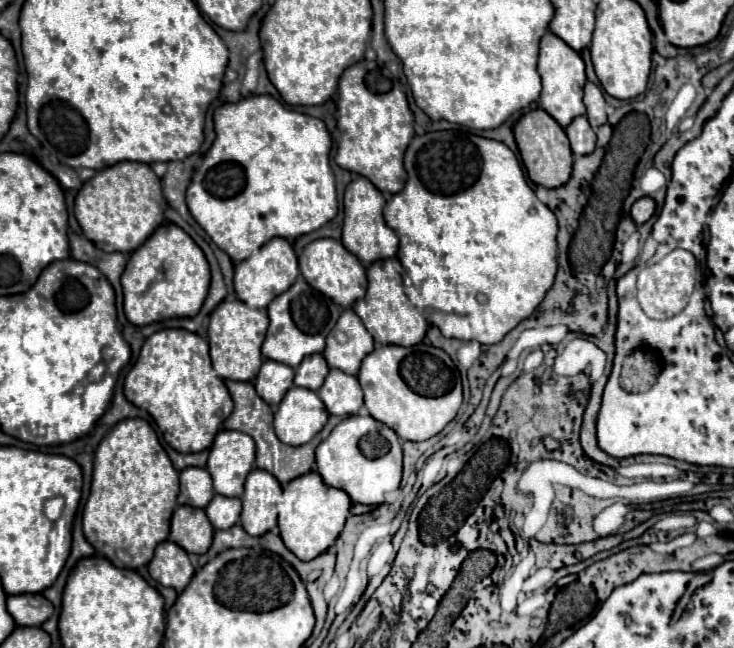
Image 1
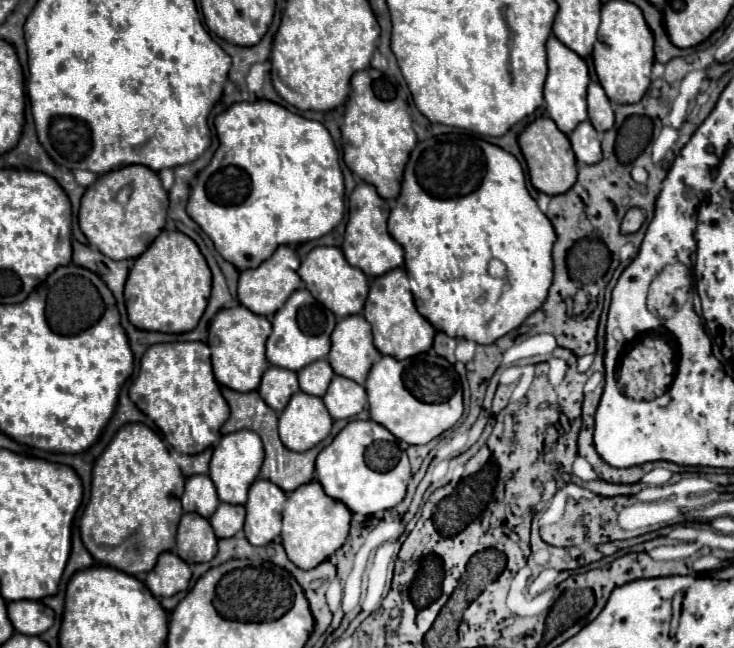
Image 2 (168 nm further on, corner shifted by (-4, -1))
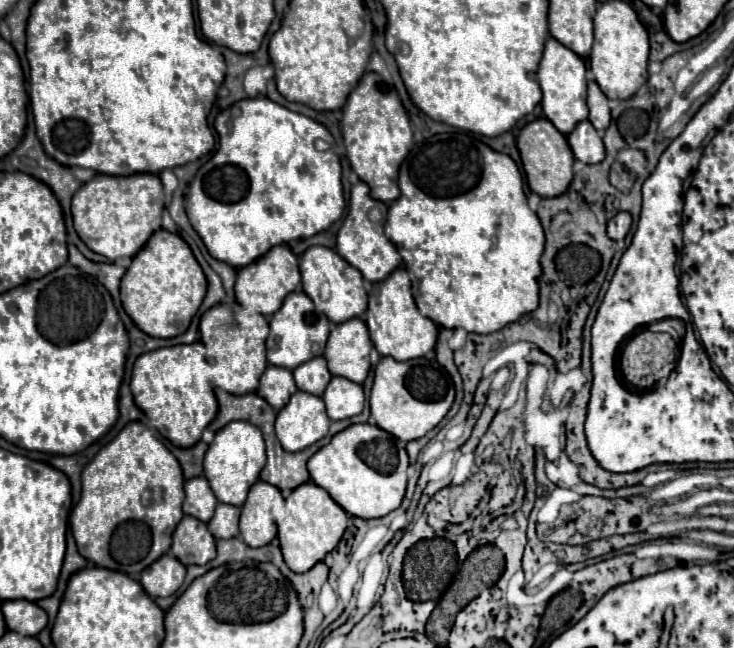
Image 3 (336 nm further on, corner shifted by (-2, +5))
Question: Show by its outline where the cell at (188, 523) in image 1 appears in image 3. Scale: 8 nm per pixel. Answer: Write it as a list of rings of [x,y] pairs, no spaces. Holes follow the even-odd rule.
[[[184,516],[174,532],[170,552],[184,564],[206,564],[216,556],[216,540],[208,526],[192,516]]]

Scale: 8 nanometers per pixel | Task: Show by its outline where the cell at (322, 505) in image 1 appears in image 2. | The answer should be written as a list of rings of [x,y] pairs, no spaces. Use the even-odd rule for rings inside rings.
[[[312,480],[304,486],[298,486],[294,492],[284,492],[284,494],[286,494],[286,502],[280,512],[280,516],[282,516],[280,534],[274,540],[278,538],[282,540],[281,543],[288,558],[296,566],[310,570],[310,568],[318,566],[320,562],[328,560],[346,542],[352,512],[348,510],[348,506],[344,502],[334,500],[328,494],[324,494],[320,482],[316,482],[316,480]]]

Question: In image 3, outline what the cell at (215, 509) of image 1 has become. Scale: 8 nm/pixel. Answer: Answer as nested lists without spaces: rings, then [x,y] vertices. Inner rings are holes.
[[[220,502],[214,512],[214,518],[208,522],[208,528],[216,540],[234,538],[238,536],[238,520],[240,520],[240,508]]]

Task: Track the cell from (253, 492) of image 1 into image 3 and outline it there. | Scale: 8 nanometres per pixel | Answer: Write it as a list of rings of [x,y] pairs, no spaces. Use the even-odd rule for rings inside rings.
[[[260,480],[250,488],[248,500],[242,506],[240,536],[252,548],[266,546],[276,536],[276,522],[272,518],[274,498],[280,498],[280,490]]]

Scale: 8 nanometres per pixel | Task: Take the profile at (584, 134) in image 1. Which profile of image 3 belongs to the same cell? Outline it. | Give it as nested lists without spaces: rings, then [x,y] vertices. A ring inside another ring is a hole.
[[[588,120],[574,128],[574,132],[568,136],[568,144],[576,160],[580,160],[582,164],[598,164],[606,158],[602,136]]]

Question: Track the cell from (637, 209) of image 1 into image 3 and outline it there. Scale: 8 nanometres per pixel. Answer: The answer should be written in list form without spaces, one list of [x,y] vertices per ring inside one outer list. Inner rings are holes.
[[[618,212],[618,214],[608,222],[606,234],[608,234],[612,240],[622,240],[622,238],[628,234],[630,224],[632,224],[630,214],[628,214],[628,212]]]

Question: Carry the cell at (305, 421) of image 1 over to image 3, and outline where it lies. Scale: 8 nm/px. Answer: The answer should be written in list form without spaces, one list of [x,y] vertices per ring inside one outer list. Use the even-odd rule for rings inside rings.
[[[298,390],[277,413],[276,436],[286,452],[300,452],[328,434],[330,418],[320,396]]]

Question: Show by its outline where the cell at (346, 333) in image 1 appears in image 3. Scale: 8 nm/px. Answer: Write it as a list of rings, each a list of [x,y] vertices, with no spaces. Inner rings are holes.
[[[360,318],[336,324],[326,342],[324,358],[334,376],[348,378],[362,384],[370,372],[372,340],[368,328]]]

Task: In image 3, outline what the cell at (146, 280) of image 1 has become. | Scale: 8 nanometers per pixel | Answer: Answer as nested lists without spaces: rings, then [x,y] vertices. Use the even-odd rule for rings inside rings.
[[[156,230],[146,246],[134,256],[120,284],[126,314],[136,326],[154,338],[174,338],[190,326],[192,316],[206,296],[206,276],[188,244],[172,232]]]

